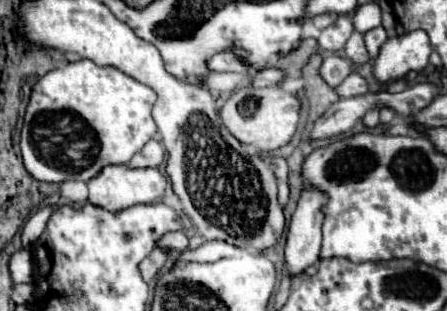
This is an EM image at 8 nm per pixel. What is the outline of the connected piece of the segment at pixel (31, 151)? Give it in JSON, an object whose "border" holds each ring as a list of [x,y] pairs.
{"border":[[[89,59],[67,63],[43,75],[29,95],[21,129],[21,155],[27,173],[43,183],[89,181],[107,165],[125,165],[153,135],[157,125],[151,117],[155,93],[115,67],[99,67]]]}

